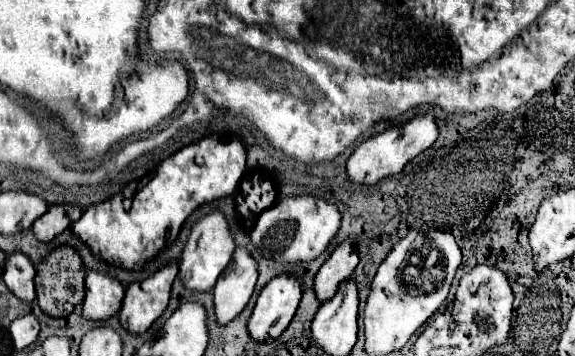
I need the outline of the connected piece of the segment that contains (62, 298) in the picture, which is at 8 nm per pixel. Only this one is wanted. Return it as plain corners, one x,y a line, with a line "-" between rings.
60,246
52,254
48,254
36,272
36,300
44,314
52,318
64,318
72,314
72,310
84,300
84,264
78,256
78,252
70,246

